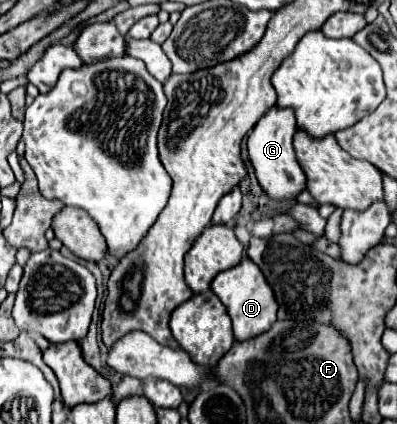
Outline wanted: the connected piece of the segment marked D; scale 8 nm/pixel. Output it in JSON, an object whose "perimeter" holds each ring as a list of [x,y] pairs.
{"perimeter":[[[243,258],[237,266],[219,272],[211,282],[211,290],[227,306],[227,312],[229,312],[231,322],[233,322],[235,340],[255,338],[255,336],[263,334],[265,330],[269,330],[273,326],[273,322],[277,320],[275,294],[273,294],[271,286],[267,284],[267,280],[265,280],[263,272],[259,270],[259,266],[251,260],[247,260],[247,258]]]}

